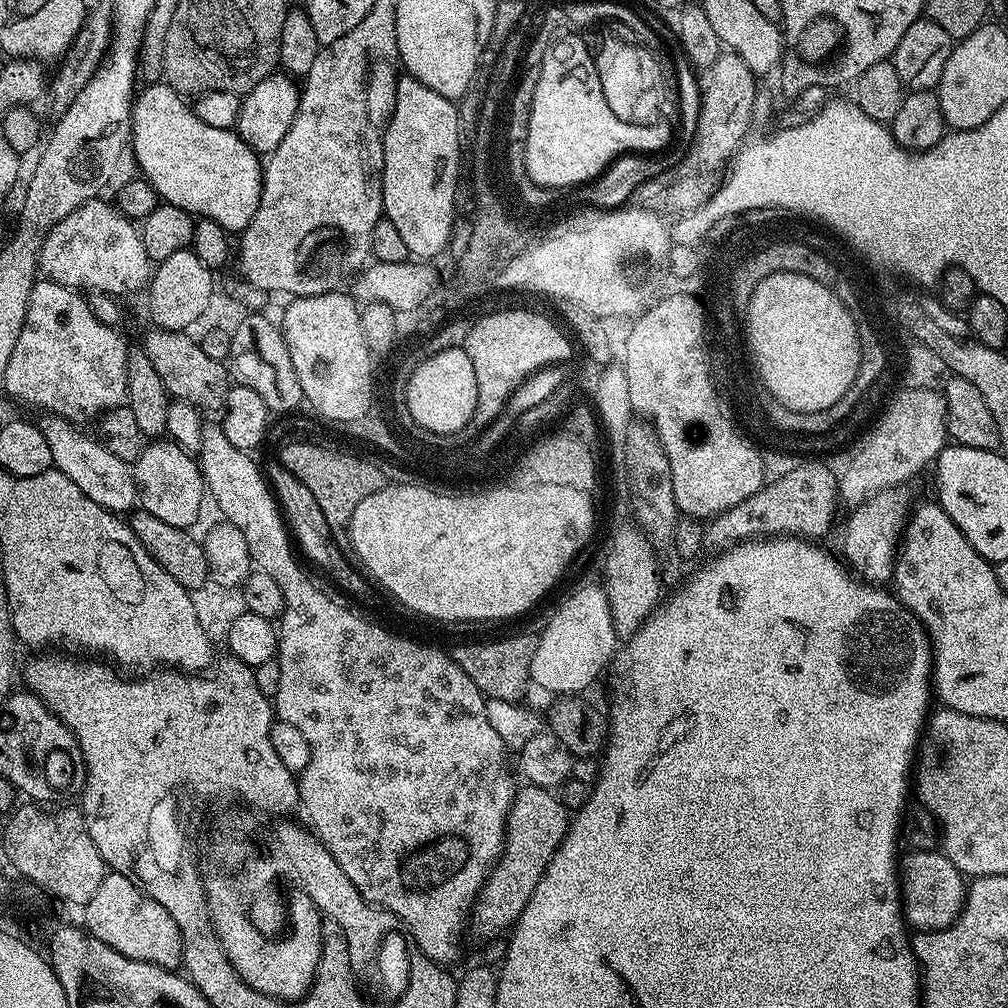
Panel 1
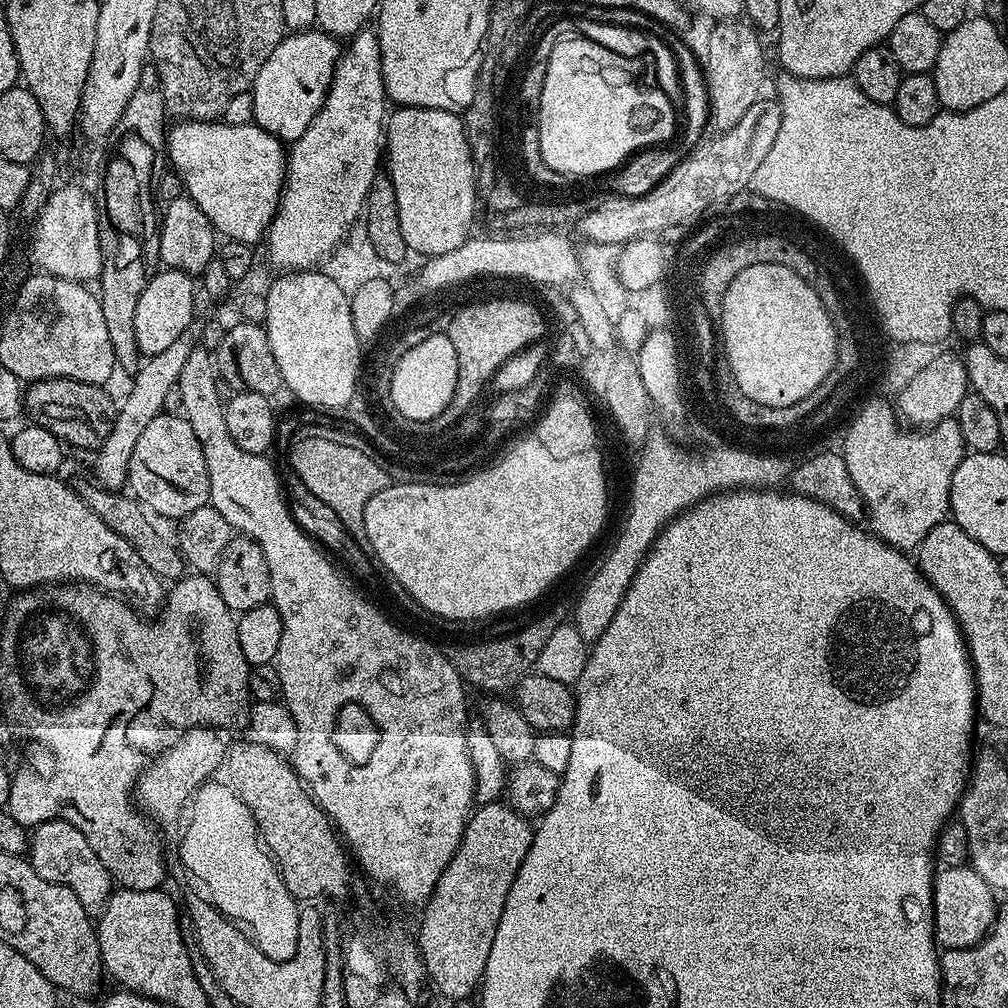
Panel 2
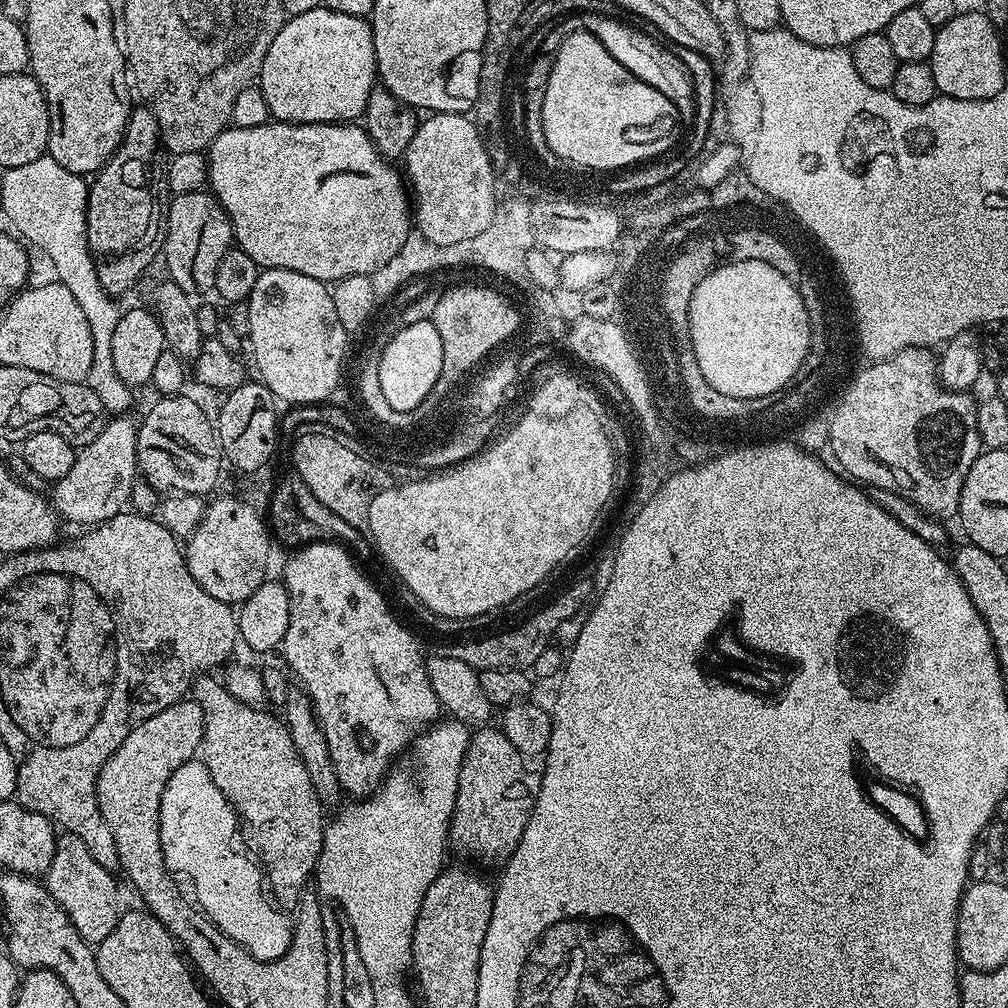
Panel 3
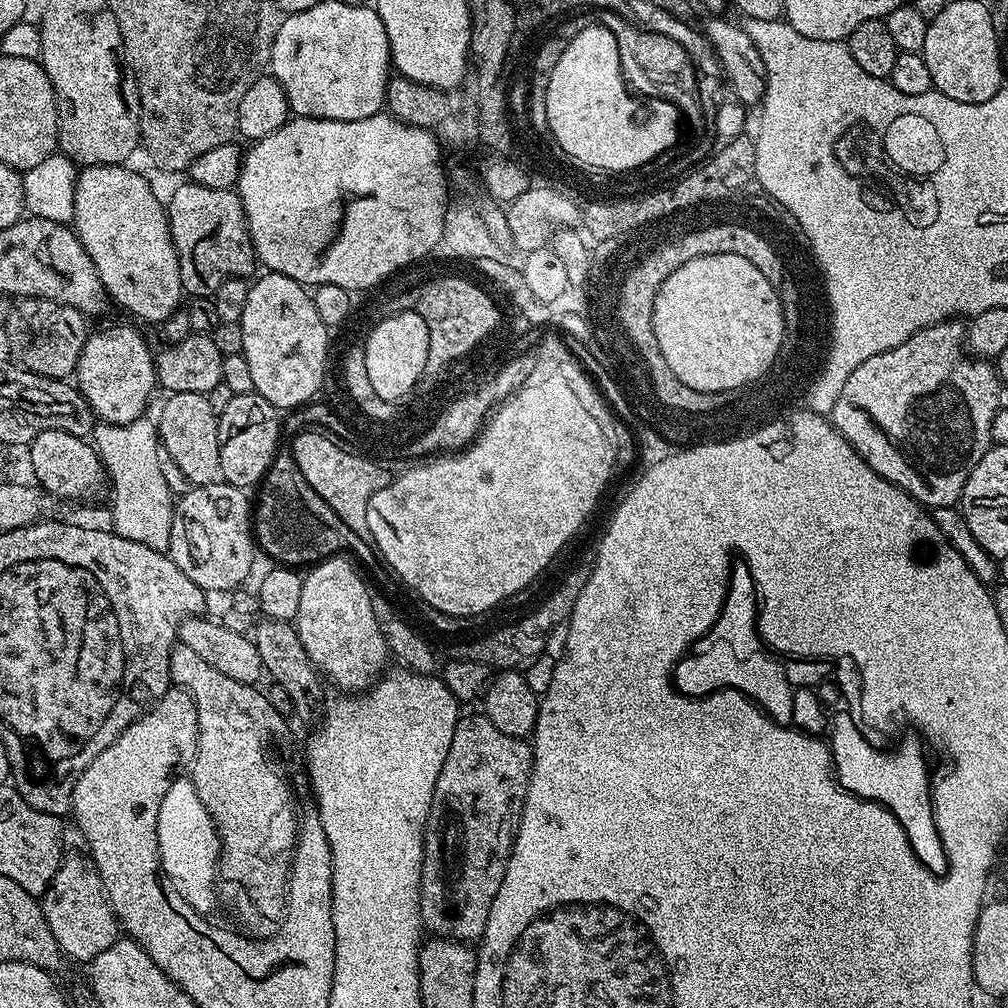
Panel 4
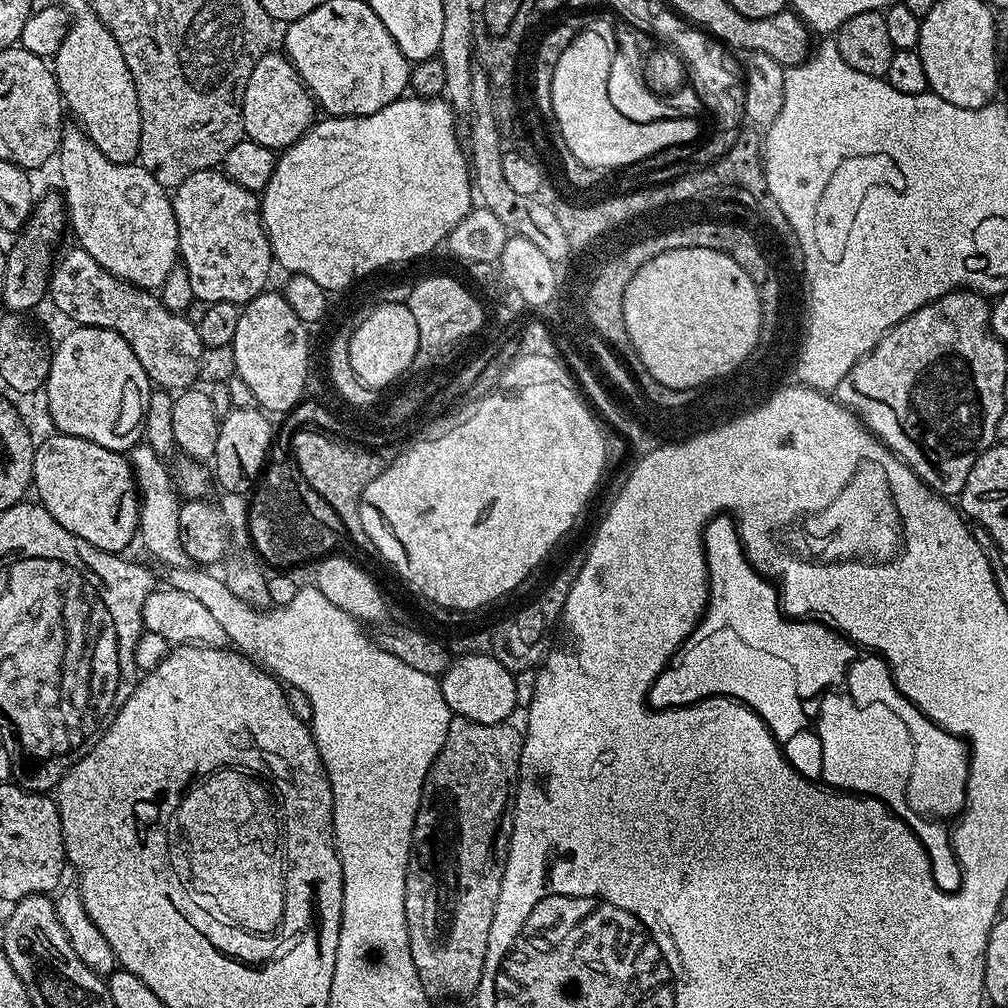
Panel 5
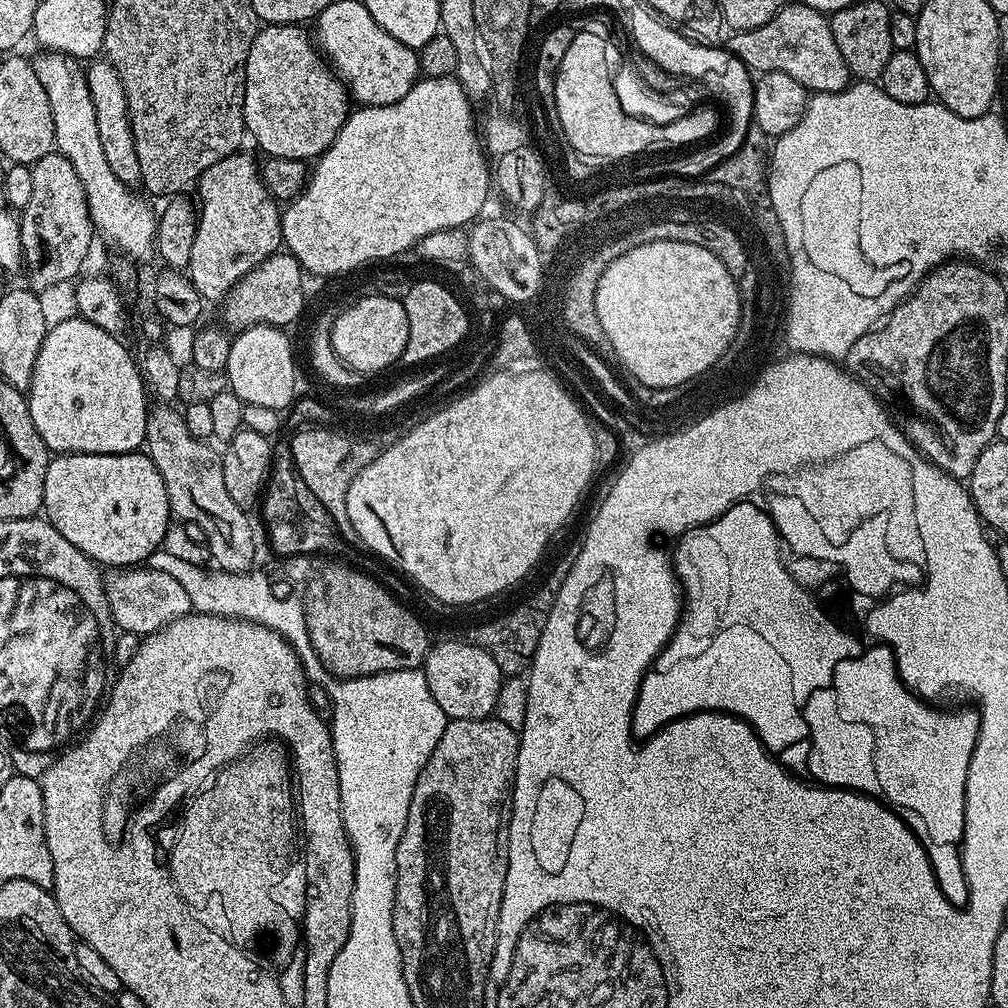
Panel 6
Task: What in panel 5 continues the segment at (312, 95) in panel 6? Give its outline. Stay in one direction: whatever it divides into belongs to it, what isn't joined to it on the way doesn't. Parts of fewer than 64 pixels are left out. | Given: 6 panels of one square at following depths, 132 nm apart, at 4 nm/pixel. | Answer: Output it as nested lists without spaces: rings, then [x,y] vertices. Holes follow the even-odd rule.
[[[269,50],[254,66],[250,82],[244,91],[244,134],[255,144],[273,150],[283,150],[296,144],[318,119],[318,105],[311,92],[301,82],[296,67],[280,50]]]

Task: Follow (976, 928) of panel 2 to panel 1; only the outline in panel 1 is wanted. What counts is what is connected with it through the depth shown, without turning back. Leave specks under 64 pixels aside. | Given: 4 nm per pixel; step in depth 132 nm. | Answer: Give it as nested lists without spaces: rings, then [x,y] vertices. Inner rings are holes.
[[[909,851],[899,869],[900,895],[904,906],[904,919],[909,929],[916,932],[937,932],[951,926],[964,908],[966,877],[950,862],[943,851]]]

